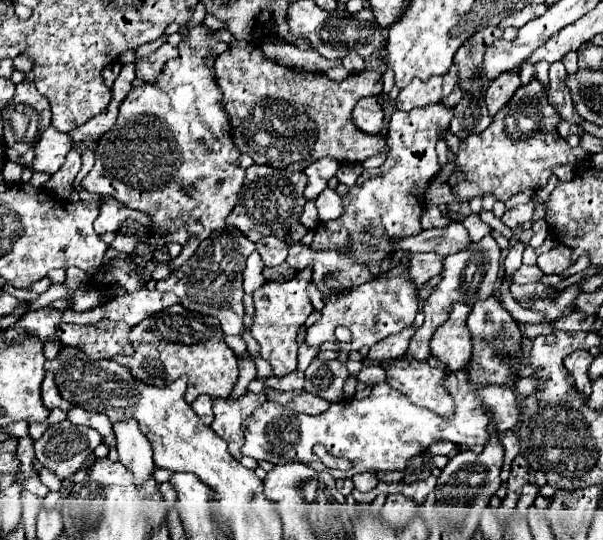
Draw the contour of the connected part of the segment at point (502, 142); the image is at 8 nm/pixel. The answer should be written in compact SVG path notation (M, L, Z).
M532 78L528 86L518 88L514 98L494 116L492 124L482 134L462 140L454 164L464 178L452 186L452 194L458 202L468 202L484 194L494 194L504 202L528 188L544 188L552 176L552 166L576 166L586 156L582 148L572 148L558 136L558 122L560 114L548 104L542 84Z

